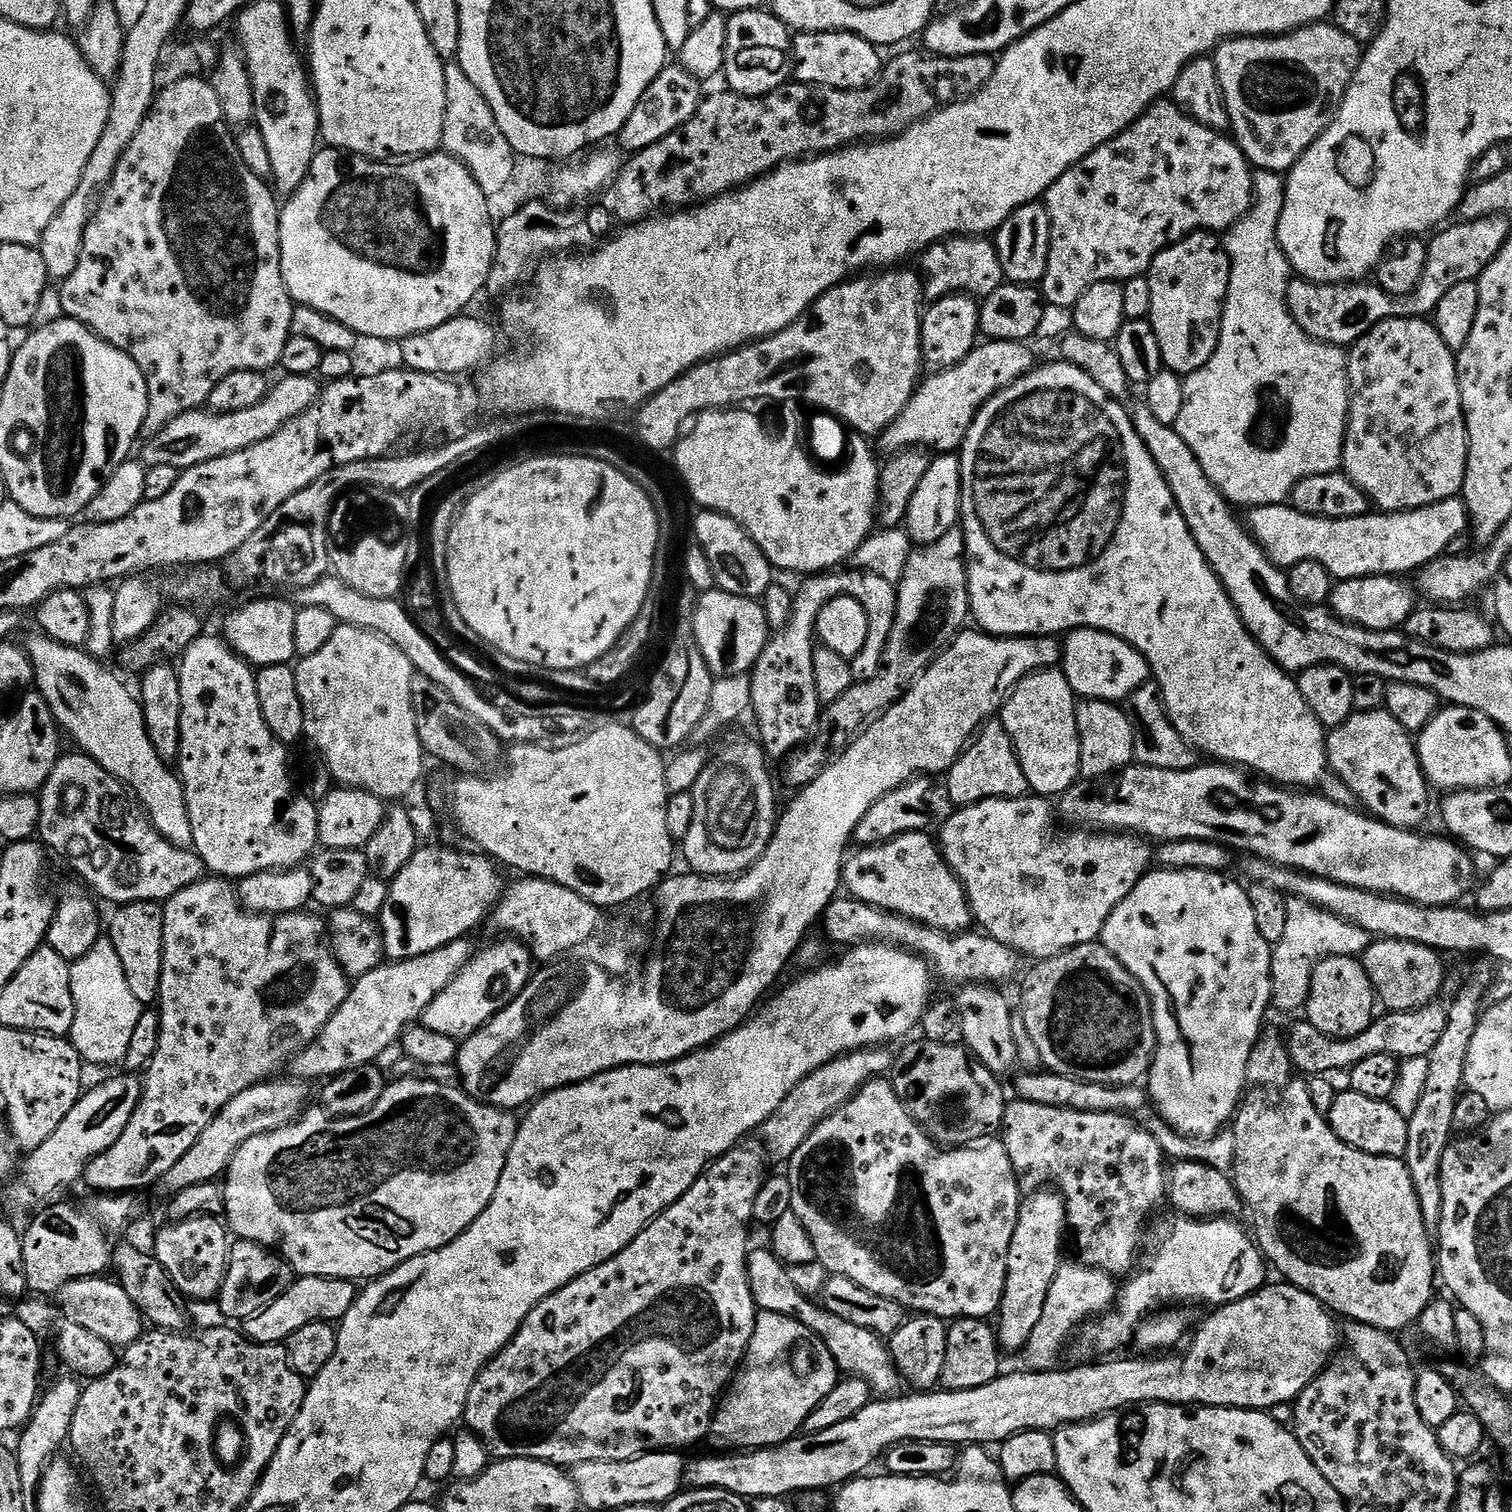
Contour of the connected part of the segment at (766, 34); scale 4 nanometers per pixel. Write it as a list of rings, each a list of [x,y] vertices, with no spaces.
[[[755,8],[745,12],[733,12],[727,17],[728,33],[724,51],[723,79],[728,79],[727,87],[740,96],[764,96],[774,89],[789,83],[794,72],[792,63],[792,41],[790,30],[771,11]]]

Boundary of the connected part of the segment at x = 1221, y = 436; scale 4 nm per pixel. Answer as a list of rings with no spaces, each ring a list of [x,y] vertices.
[[[1257,171],[1252,177],[1254,191],[1250,210],[1223,237],[1222,243],[1230,258],[1230,286],[1224,303],[1218,346],[1210,362],[1202,366],[1202,370],[1194,370],[1194,374],[1183,377],[1182,414],[1178,414],[1178,422],[1174,426],[1182,442],[1186,442],[1186,446],[1190,446],[1190,450],[1196,455],[1196,461],[1202,466],[1206,478],[1210,478],[1212,485],[1228,499],[1229,504],[1241,504],[1244,510],[1285,503],[1291,497],[1294,486],[1302,482],[1302,478],[1310,478],[1314,474],[1330,474],[1344,463],[1344,439],[1348,429],[1348,353],[1335,344],[1311,340],[1306,330],[1302,330],[1302,326],[1298,326],[1298,322],[1294,322],[1294,318],[1288,313],[1286,290],[1289,282],[1294,279],[1294,273],[1278,242],[1278,218],[1282,214],[1284,182],[1285,177],[1281,173]]]

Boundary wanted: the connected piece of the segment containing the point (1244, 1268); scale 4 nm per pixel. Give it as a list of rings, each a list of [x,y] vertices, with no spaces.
[[[1176,1218],[1172,1229],[1165,1234],[1164,1240],[1156,1244],[1148,1253],[1143,1253],[1139,1261],[1138,1270],[1133,1271],[1119,1285],[1116,1302],[1107,1312],[1087,1321],[1082,1328],[1084,1344],[1100,1354],[1116,1354],[1119,1348],[1131,1345],[1136,1339],[1136,1331],[1140,1329],[1145,1319],[1163,1309],[1165,1306],[1188,1306],[1191,1300],[1200,1304],[1233,1304],[1247,1296],[1253,1296],[1256,1291],[1264,1287],[1269,1279],[1269,1265],[1264,1253],[1260,1251],[1255,1239],[1244,1233],[1240,1224],[1235,1224],[1232,1218]]]

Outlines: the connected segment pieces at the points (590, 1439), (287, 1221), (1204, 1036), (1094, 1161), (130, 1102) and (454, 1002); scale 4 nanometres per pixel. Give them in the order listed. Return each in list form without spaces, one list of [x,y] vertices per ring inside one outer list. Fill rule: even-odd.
[[[741,1142],[725,1156],[712,1161],[694,1182],[694,1186],[690,1186],[690,1190],[686,1190],[678,1202],[658,1214],[658,1218],[650,1221],[638,1234],[638,1238],[626,1246],[626,1250],[602,1262],[602,1266],[574,1278],[574,1282],[562,1286],[562,1290],[550,1294],[550,1298],[534,1306],[511,1342],[481,1370],[474,1386],[470,1386],[468,1391],[463,1423],[467,1431],[475,1434],[488,1447],[489,1453],[496,1460],[530,1458],[561,1466],[595,1460],[633,1460],[641,1452],[685,1450],[711,1433],[712,1416],[716,1412],[717,1403],[732,1383],[734,1373],[744,1362],[744,1352],[750,1346],[758,1311],[748,1281],[748,1227],[753,1227],[755,1198],[766,1179],[766,1152],[763,1147],[755,1148],[748,1143]]]
[[[396,1080],[393,1084],[391,1081],[375,1106],[362,1114],[333,1118],[323,1108],[312,1106],[294,1123],[250,1138],[250,1142],[236,1151],[222,1180],[223,1215],[228,1216],[226,1224],[231,1235],[275,1250],[292,1267],[293,1273],[300,1276],[329,1276],[335,1280],[353,1282],[371,1282],[387,1272],[393,1272],[410,1258],[454,1242],[454,1238],[461,1236],[472,1225],[474,1218],[478,1218],[478,1214],[490,1206],[490,1198],[494,1198],[494,1190],[498,1190],[498,1178],[502,1178],[502,1170],[506,1170],[506,1158],[510,1158],[510,1146],[514,1146],[518,1127],[517,1117],[512,1117],[515,1115],[511,1111],[479,1104],[475,1098],[464,1093],[463,1087],[455,1087],[435,1084],[432,1080]]]
[[[1152,870],[1136,883],[1134,890],[1126,894],[1123,902],[1114,909],[1106,922],[1102,933],[1102,943],[1105,948],[1138,978],[1138,982],[1146,990],[1146,994],[1152,1003],[1152,1017],[1154,1018],[1154,1030],[1156,1031],[1156,1053],[1152,1059],[1152,1069],[1146,1077],[1146,1091],[1151,1103],[1156,1104],[1159,1119],[1164,1120],[1175,1132],[1182,1136],[1193,1138],[1214,1137],[1225,1131],[1226,1125],[1235,1117],[1245,1095],[1244,1088],[1248,1084],[1246,1078],[1246,1062],[1250,1062],[1250,1050],[1254,1050],[1256,1040],[1259,1038],[1264,1015],[1270,1012],[1272,1002],[1272,949],[1273,945],[1262,938],[1258,931],[1258,922],[1254,918],[1254,910],[1250,907],[1245,885],[1235,884],[1227,880],[1227,875],[1219,872],[1199,872],[1198,870],[1186,870],[1185,872],[1173,872],[1171,870]]]
[[[1019,1098],[1013,1101],[1013,1104],[1011,1101],[1004,1106],[1002,1139],[1021,1193],[1029,1194],[1049,1186],[1059,1192],[1068,1205],[1066,1228],[1070,1233],[1070,1248],[1072,1244],[1076,1251],[1075,1259],[1087,1268],[1097,1268],[1114,1278],[1127,1277],[1137,1263],[1140,1239],[1152,1211],[1166,1204],[1170,1172],[1166,1164],[1164,1168],[1166,1157],[1162,1146],[1143,1123],[1135,1124],[1132,1121],[1135,1119],[1123,1112],[1087,1112],[1038,1106]]]
[[[123,1074],[112,1076],[101,1084],[96,1084],[92,1089],[80,1097],[80,1101],[62,1118],[62,1126],[42,1142],[33,1152],[27,1153],[26,1162],[22,1164],[20,1174],[24,1176],[24,1183],[16,1187],[13,1198],[32,1208],[35,1204],[47,1205],[56,1202],[60,1196],[75,1180],[79,1181],[84,1174],[84,1165],[90,1163],[95,1156],[110,1150],[118,1138],[122,1138],[122,1130],[126,1130],[126,1122],[134,1114],[144,1089],[144,1081],[136,1074]],[[89,1091],[89,1092],[88,1092]],[[48,1200],[48,1201],[47,1201]]]
[[[504,938],[501,944],[492,944],[473,955],[472,961],[448,983],[446,990],[426,1006],[422,1026],[434,1030],[434,1034],[446,1034],[463,1042],[473,1036],[479,1028],[489,1024],[492,1019],[523,992],[533,979],[534,961],[527,944],[515,939]]]

